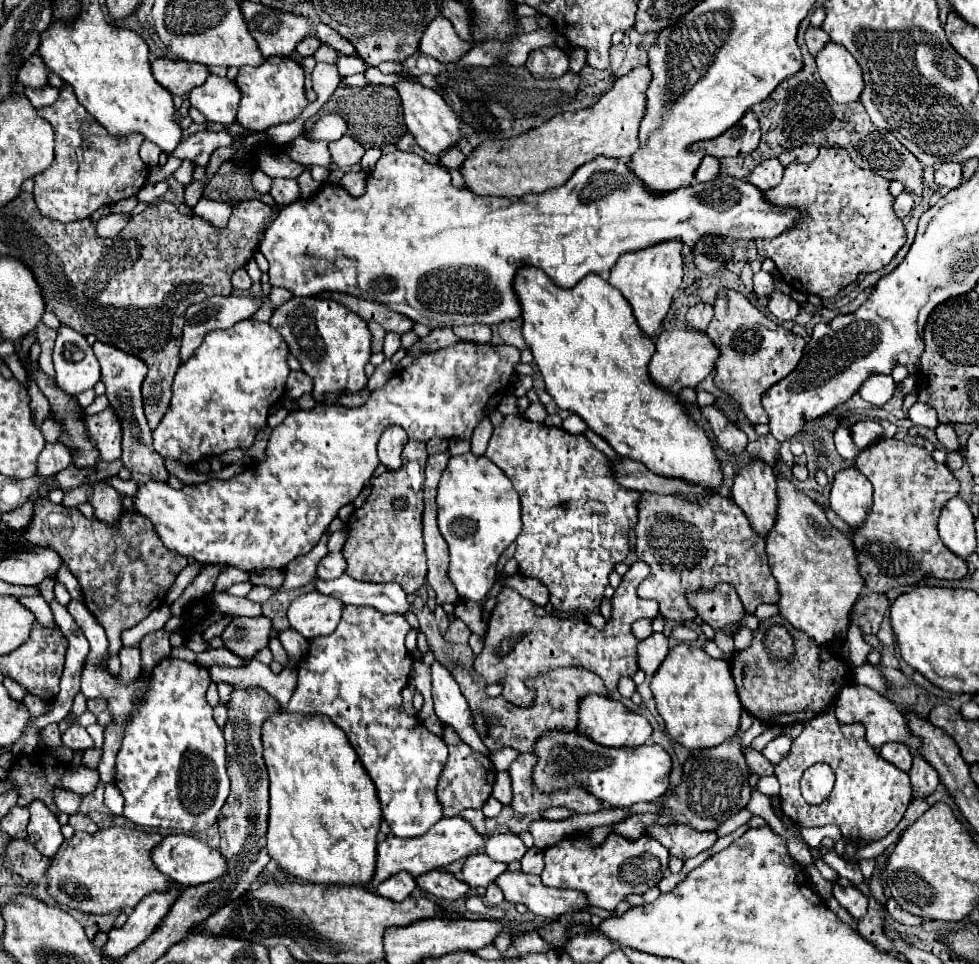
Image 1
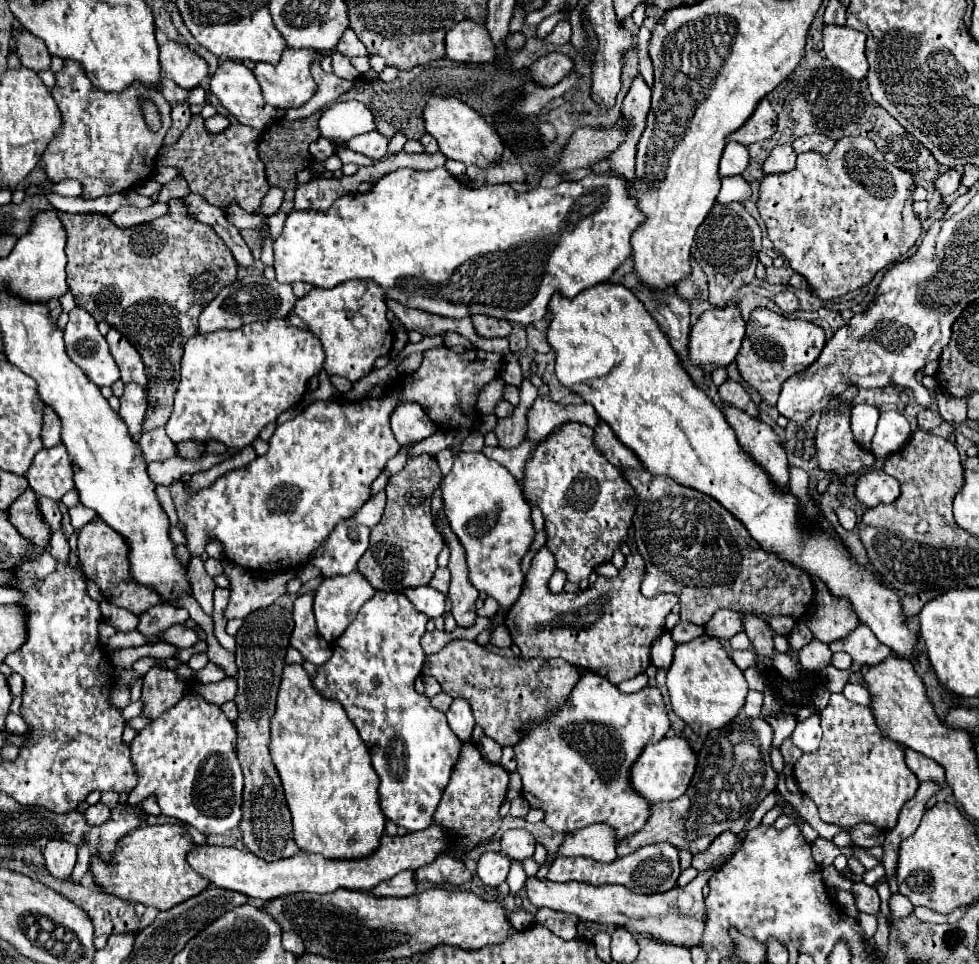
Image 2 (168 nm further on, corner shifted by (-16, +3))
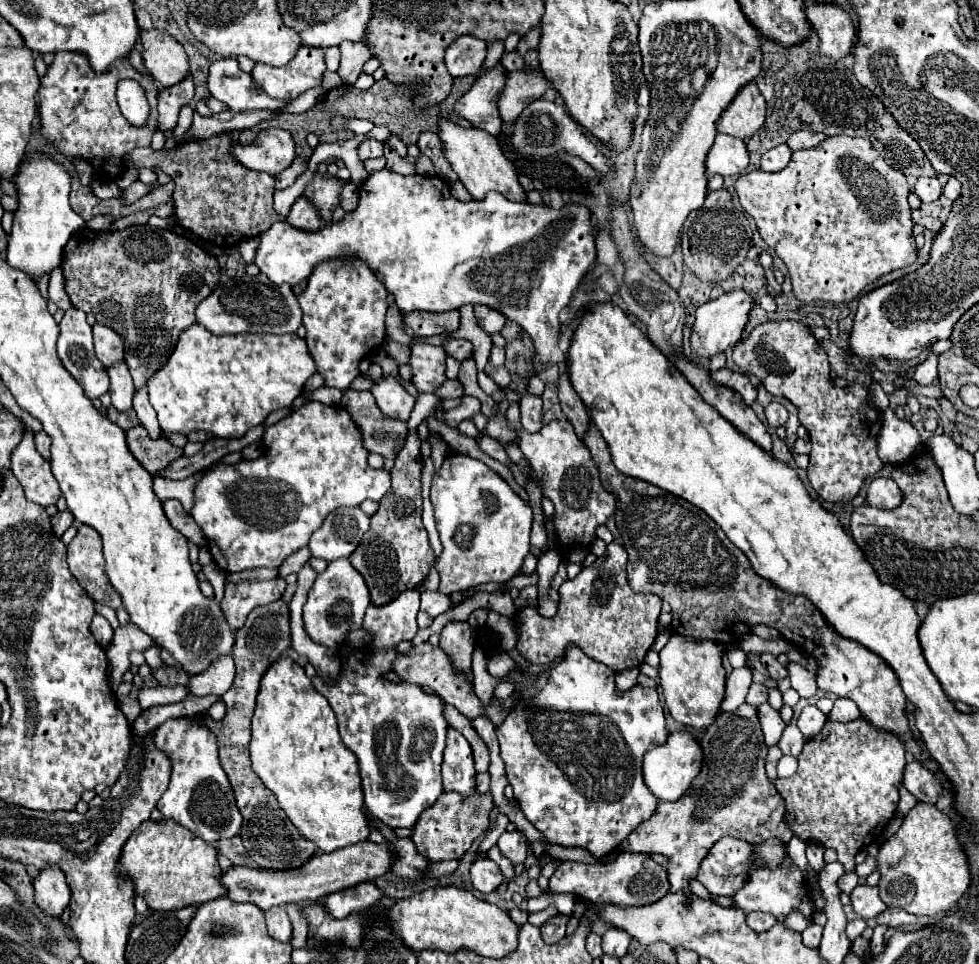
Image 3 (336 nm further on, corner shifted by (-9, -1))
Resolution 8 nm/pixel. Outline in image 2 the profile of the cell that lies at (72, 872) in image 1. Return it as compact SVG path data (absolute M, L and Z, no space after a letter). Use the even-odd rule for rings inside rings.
M178 824L140 826L118 840L118 848L108 862L100 856L90 856L90 874L96 888L106 894L154 906L158 910L170 910L172 906L198 896L210 884L186 862L186 854L192 844L190 834Z

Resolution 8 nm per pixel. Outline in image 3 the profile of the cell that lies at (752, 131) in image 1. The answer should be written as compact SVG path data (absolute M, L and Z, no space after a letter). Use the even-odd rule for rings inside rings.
M755 82L745 84L723 114L717 120L717 132L737 136L741 140L751 138L765 122L765 100Z

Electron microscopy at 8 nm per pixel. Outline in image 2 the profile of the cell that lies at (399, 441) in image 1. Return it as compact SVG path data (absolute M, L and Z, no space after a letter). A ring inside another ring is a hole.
M402 402L396 414L392 414L392 432L400 446L410 446L432 436L436 426L428 422L428 416L420 410L420 406L416 406L416 402Z

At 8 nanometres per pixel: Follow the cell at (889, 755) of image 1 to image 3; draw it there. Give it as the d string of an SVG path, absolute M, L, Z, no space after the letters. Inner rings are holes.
M913 760L907 764L905 774L903 774L903 782L905 788L919 800L919 802L927 802L927 804L935 804L937 798L943 792L943 786L937 778L937 774L929 768L925 768L921 762Z

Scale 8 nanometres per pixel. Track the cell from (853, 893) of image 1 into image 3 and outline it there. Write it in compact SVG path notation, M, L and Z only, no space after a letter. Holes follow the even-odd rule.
M859 884L853 894L851 894L851 904L853 910L863 918L863 920L873 920L877 918L887 906L879 898L879 890L867 884Z

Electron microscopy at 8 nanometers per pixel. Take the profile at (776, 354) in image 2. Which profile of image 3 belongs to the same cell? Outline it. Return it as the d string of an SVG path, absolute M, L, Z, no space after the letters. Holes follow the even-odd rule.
M779 320L759 324L747 340L741 340L733 350L733 362L745 374L755 374L769 394L783 396L799 410L799 422L807 428L811 440L807 478L813 490L825 502L849 502L859 494L859 488L867 478L873 478L885 464L877 454L877 436L881 430L881 410L871 404L869 388L855 382L847 388L837 388L829 376L829 360L825 350L817 344L811 328L797 320Z

